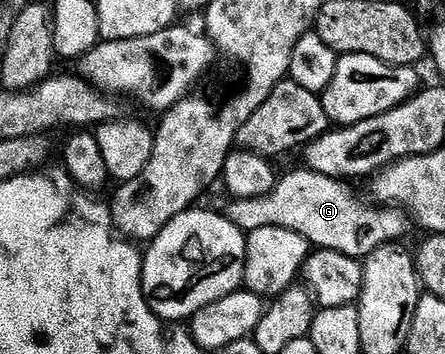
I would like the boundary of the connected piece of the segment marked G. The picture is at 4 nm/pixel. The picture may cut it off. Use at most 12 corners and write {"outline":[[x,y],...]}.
{"outline":[[292,170],[232,198],[239,230],[286,228],[365,259],[399,243],[403,209],[367,206],[347,181]]}

